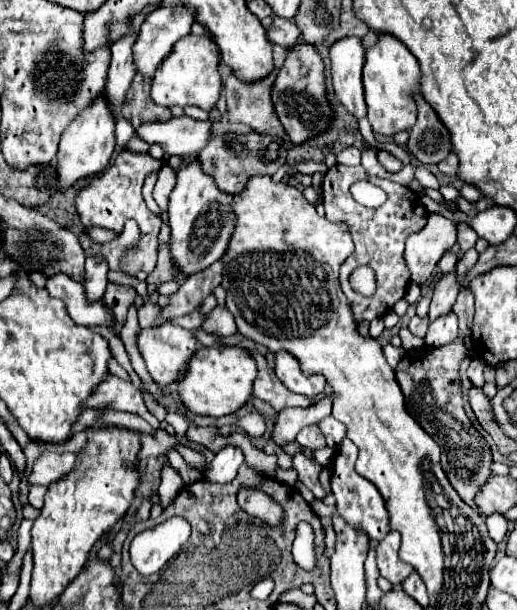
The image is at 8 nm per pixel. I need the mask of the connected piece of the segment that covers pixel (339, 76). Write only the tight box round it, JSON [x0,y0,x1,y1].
[331,38,367,120]

